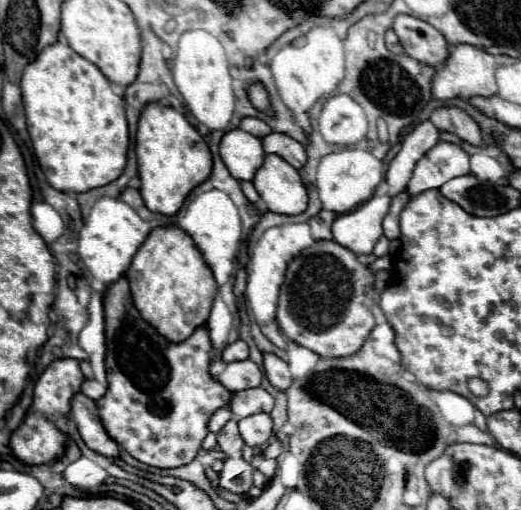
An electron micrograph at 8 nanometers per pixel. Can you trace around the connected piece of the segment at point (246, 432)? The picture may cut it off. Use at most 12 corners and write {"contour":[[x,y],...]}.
{"contour":[[265,412],[239,420],[249,448],[267,444],[273,420]]}

